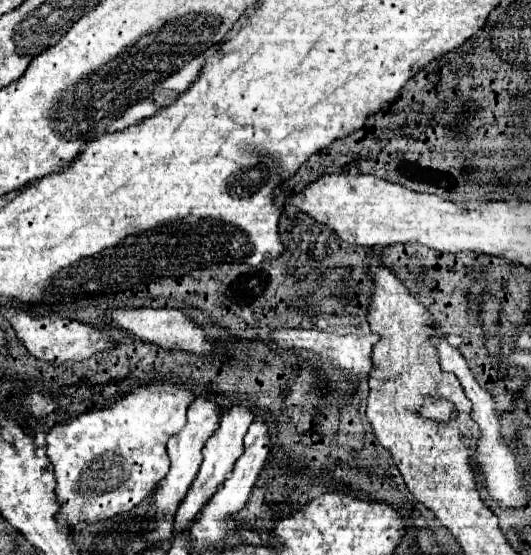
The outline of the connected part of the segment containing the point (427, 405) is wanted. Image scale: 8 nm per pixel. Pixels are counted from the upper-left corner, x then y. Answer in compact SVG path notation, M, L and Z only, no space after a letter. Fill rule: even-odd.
M426 396L422 408L418 410L420 418L430 418L438 424L448 424L456 418L456 408L454 404L450 404L450 400L446 398L434 398L434 396Z

